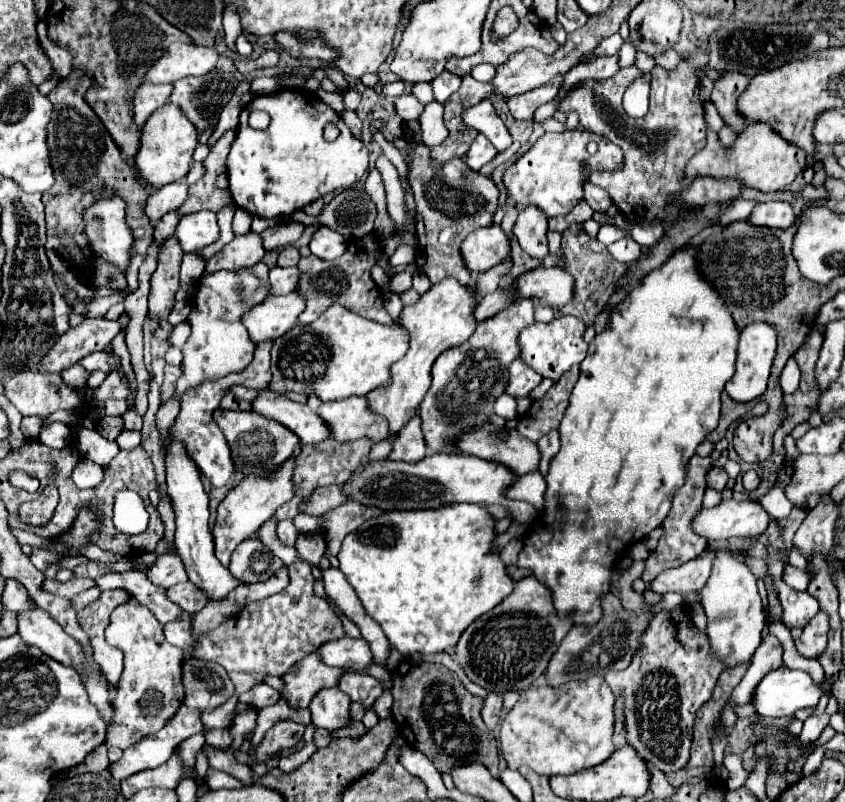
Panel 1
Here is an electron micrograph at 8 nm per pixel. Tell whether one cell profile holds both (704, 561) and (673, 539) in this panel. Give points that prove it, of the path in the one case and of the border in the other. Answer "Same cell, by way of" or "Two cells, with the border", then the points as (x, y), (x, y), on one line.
Two cells, with the border (648, 585), (650, 584), (650, 582), (653, 582), (662, 572), (665, 572), (666, 570), (672, 568), (682, 567), (686, 562), (696, 559), (707, 548)

